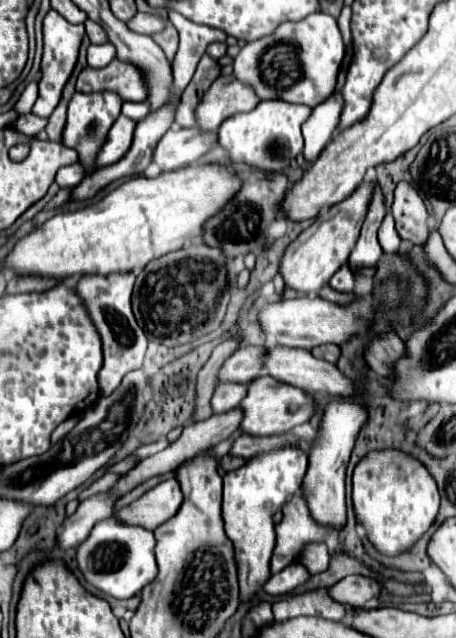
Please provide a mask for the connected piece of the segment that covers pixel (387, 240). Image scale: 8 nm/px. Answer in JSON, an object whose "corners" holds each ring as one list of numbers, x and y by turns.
{"corners":[[390,213,384,217,384,221,378,229,378,239,380,239,380,245,382,245,384,253,398,253,400,251,400,241,402,239,400,239,396,227,394,227,394,219,392,219]]}

